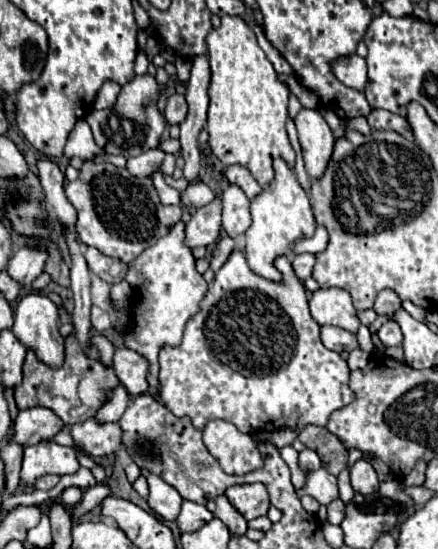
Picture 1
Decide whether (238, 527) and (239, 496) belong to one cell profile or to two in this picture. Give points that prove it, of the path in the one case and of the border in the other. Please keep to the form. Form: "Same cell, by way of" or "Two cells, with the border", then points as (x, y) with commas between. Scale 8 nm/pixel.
Two cells, with the border (225, 494), (226, 497), (228, 497), (228, 499), (230, 500), (230, 503), (232, 503), (232, 505), (247, 519), (247, 521)

